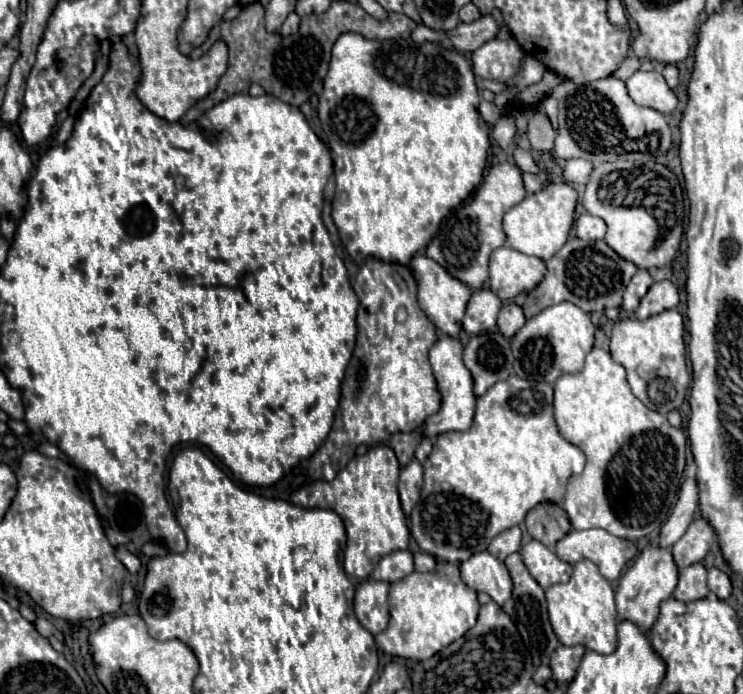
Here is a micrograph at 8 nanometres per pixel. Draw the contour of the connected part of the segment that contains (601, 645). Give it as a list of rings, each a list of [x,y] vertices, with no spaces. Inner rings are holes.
[[[588,559],[578,561],[574,565],[574,573],[568,583],[552,585],[550,589],[546,589],[546,601],[552,629],[562,645],[580,643],[586,649],[592,649],[602,655],[608,655],[616,649],[618,613],[614,605],[614,591],[592,561]]]

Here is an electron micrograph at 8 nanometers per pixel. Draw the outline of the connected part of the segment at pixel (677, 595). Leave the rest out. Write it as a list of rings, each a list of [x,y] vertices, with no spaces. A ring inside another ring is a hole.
[[[702,563],[688,565],[686,569],[680,571],[680,581],[672,595],[678,601],[696,601],[696,599],[702,599],[708,595],[706,569],[702,567]]]

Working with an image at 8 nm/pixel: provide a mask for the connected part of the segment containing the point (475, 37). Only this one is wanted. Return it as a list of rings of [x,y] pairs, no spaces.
[[[486,15],[474,23],[460,23],[454,31],[448,31],[448,37],[460,53],[472,53],[482,47],[486,41],[496,39],[500,25],[492,15]]]

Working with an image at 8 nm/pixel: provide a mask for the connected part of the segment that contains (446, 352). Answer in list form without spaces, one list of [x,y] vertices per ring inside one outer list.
[[[454,337],[438,339],[434,347],[430,349],[430,363],[432,363],[438,391],[442,393],[442,407],[436,415],[424,421],[424,435],[430,439],[436,439],[440,433],[446,433],[446,431],[466,431],[468,427],[472,427],[476,395],[472,391],[474,387],[472,375],[464,367],[464,361],[462,361],[462,345]]]

